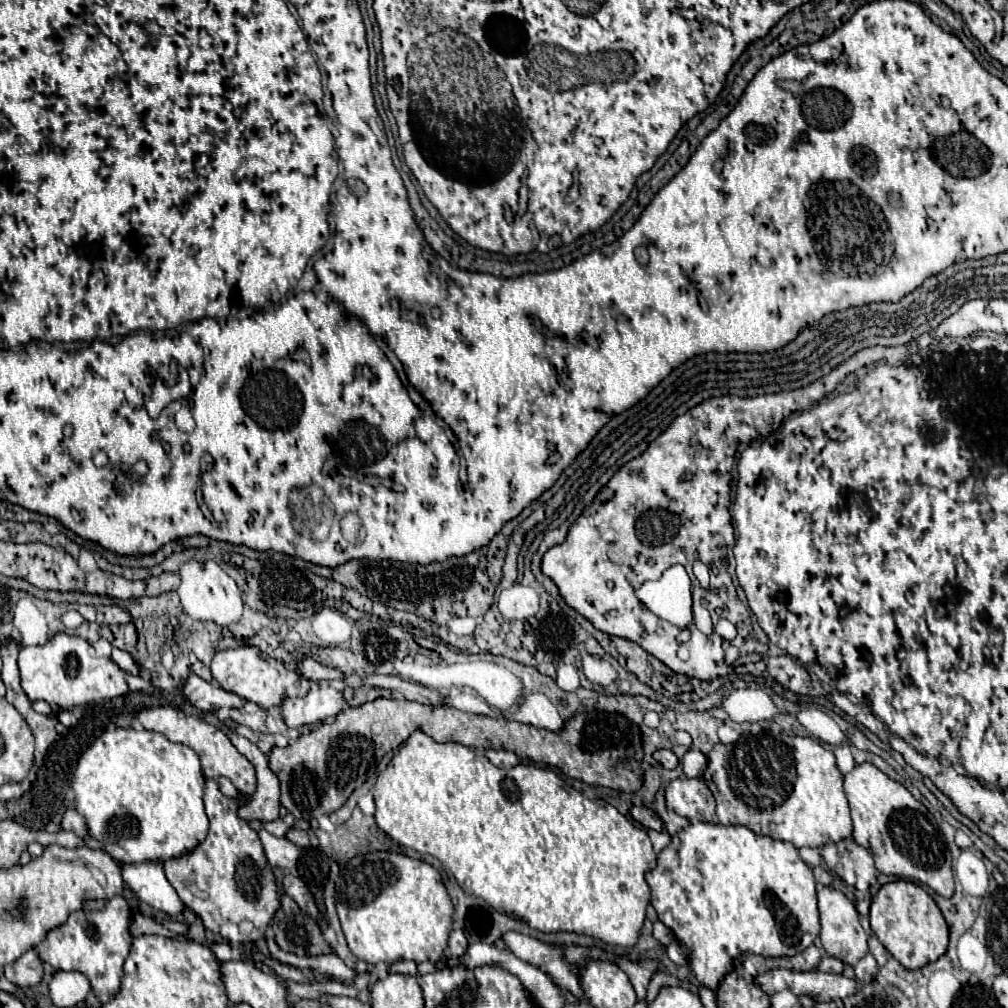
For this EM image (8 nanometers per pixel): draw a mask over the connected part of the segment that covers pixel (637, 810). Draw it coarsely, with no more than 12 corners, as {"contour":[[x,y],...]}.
{"contour":[[633,806],[631,816],[647,830],[663,830],[661,818],[649,808]]}

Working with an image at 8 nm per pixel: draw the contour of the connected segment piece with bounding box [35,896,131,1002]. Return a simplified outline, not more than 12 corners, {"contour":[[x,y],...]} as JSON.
{"contour":[[123,896],[77,910],[35,946],[107,1002],[129,954]]}

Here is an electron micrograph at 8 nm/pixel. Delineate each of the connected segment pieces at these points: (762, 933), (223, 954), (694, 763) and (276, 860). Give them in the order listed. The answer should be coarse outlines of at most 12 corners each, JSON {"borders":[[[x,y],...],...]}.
{"borders":[[[691,822],[645,874],[717,990],[745,952],[819,936],[791,842]],[[211,942],[207,948],[217,960],[249,960],[227,942]],[[689,750],[681,766],[687,778],[701,778],[707,766],[703,752]],[[259,830],[269,866],[293,868],[299,848]]]}

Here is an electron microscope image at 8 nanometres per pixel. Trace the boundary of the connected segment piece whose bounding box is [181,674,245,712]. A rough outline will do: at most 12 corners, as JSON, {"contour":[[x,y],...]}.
{"contour":[[191,674],[183,696],[199,710],[239,708],[237,694]]}

